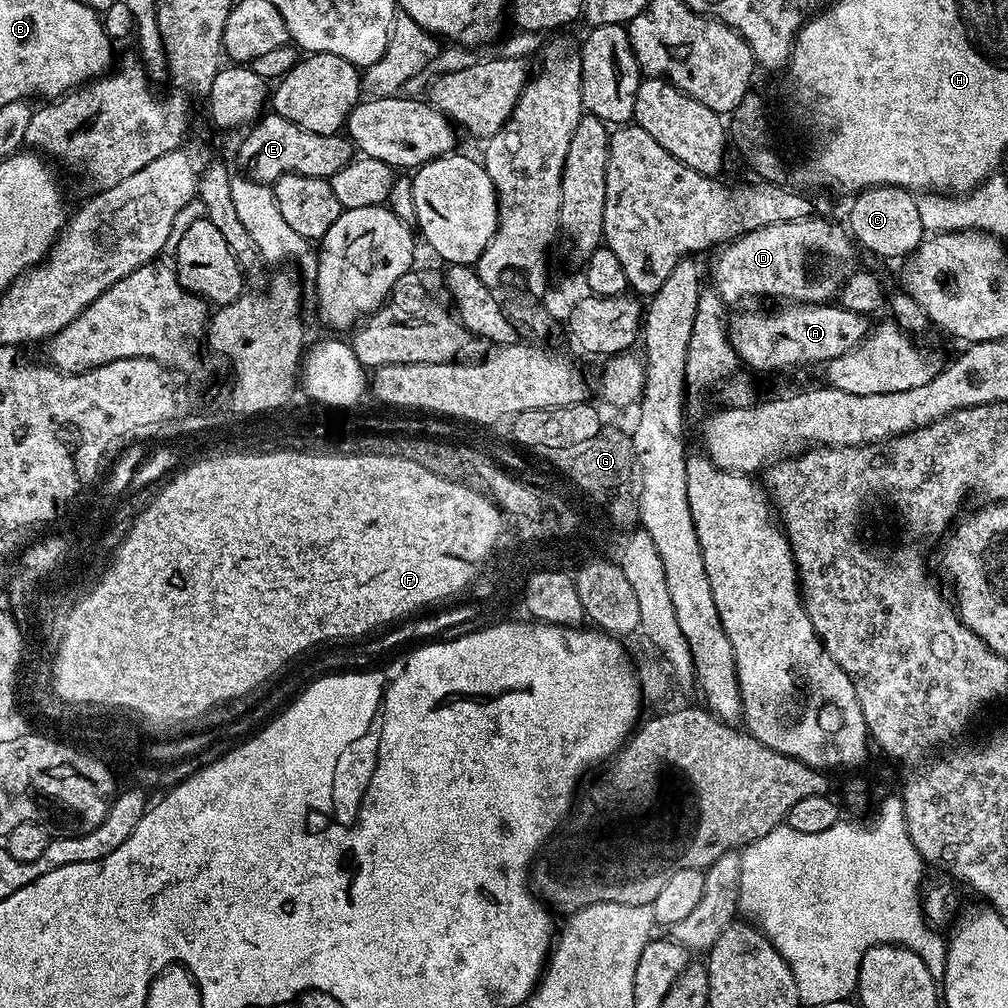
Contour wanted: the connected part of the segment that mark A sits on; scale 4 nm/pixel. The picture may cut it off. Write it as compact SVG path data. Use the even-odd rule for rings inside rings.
M792 302L777 308L780 308L777 312L740 312L728 320L728 336L732 339L737 357L760 372L780 372L783 368L800 368L803 364L827 365L828 361L855 348L870 331L870 324L864 321L867 320L865 313L846 310L836 302L823 304Z

